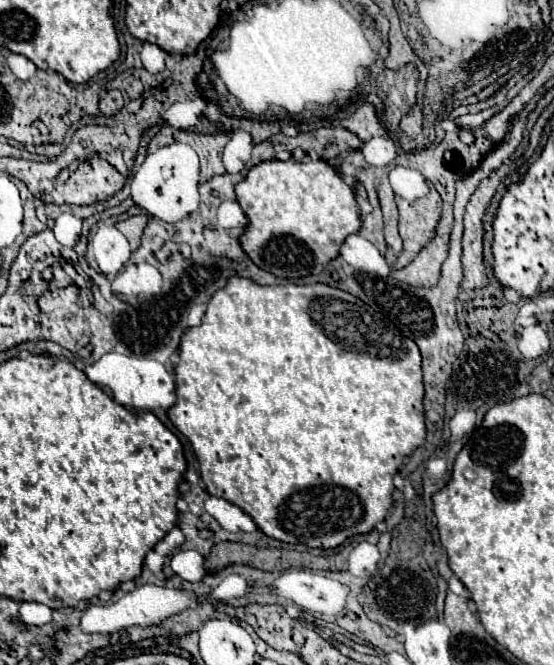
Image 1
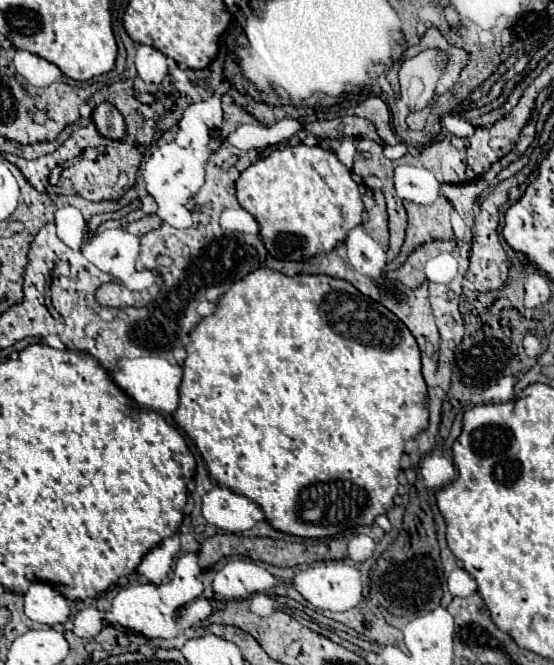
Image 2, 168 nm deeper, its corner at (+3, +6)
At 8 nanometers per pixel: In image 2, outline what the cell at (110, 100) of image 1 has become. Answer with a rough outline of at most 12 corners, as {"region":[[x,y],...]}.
{"region":[[99,104],[91,120],[99,136],[127,136],[123,114],[115,106]]}

